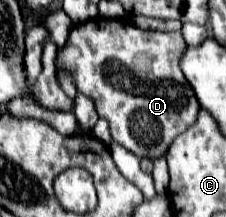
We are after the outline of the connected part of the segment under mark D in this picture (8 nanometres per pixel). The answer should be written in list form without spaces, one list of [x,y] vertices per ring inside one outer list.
[[[96,17],[82,25],[76,25],[70,31],[66,45],[58,51],[58,65],[70,69],[74,75],[76,89],[88,93],[88,97],[96,103],[98,115],[110,123],[110,133],[116,143],[130,149],[138,157],[156,159],[166,153],[178,133],[184,133],[190,125],[194,125],[200,109],[198,99],[180,69],[180,57],[184,53],[184,47],[186,41],[180,31],[144,31],[124,19],[106,17],[102,29],[102,19]]]

